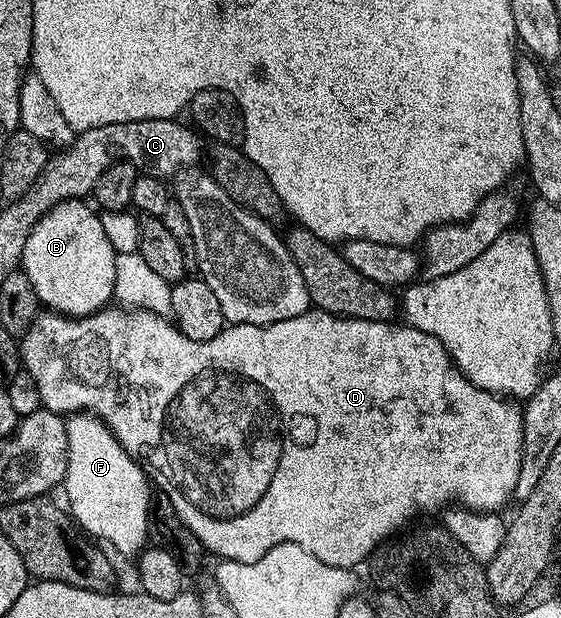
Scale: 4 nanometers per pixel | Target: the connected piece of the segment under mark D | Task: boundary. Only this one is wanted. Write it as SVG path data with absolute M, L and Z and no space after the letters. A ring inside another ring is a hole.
M106 306L100 312L80 318L62 316L52 310L38 315L36 322L26 330L25 335L20 337L19 340L21 362L24 371L29 372L31 378L35 378L35 386L39 390L39 398L42 405L48 411L58 414L85 413L99 417L113 431L115 438L123 446L123 450L127 450L129 457L134 462L141 461L147 465L147 472L151 477L152 483L156 487L158 484L161 490L163 490L164 495L168 496L171 503L175 506L179 518L183 518L183 522L191 530L191 534L195 534L195 538L199 538L199 542L204 546L206 553L213 555L214 552L217 558L220 558L222 561L237 560L239 563L253 563L257 559L263 558L273 547L285 543L295 543L303 547L305 551L313 554L320 562L326 563L327 566L353 570L357 568L356 564L363 563L364 565L394 533L404 529L410 523L408 520L416 512L433 512L436 508L441 510L450 502L456 502L463 508L470 508L472 512L497 512L508 502L509 496L511 500L511 497L514 495L517 479L519 478L519 466L521 465L521 446L523 440L522 409L516 403L502 398L496 392L488 392L482 388L476 388L459 369L454 368L453 361L449 359L449 353L445 351L441 343L434 336L427 334L423 330L411 328L405 322L397 324L398 322L390 322L388 320L357 320L353 316L336 316L330 312L310 310L299 314L295 318L287 318L283 322L275 322L274 324L229 324L222 328L219 334L215 334L215 338L211 338L207 342L195 342L191 338L184 336L178 330L177 325L166 319L164 315L144 310L126 310L121 306L113 307Z

